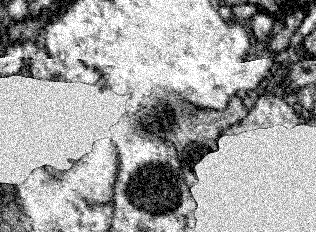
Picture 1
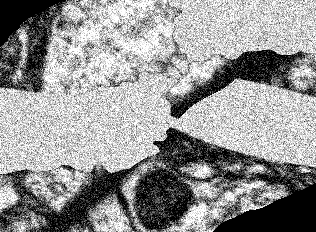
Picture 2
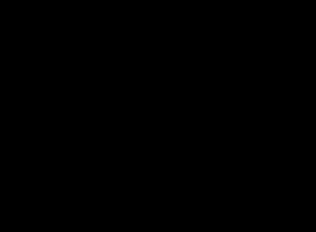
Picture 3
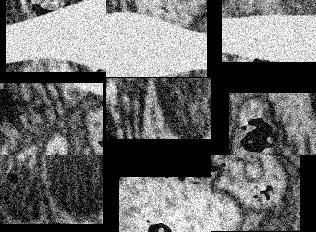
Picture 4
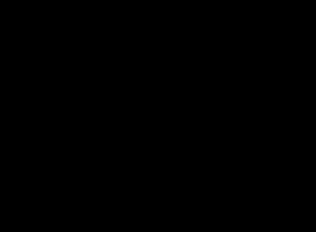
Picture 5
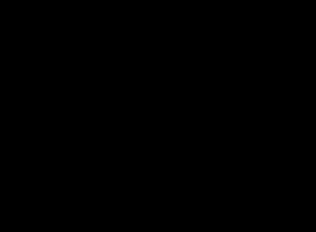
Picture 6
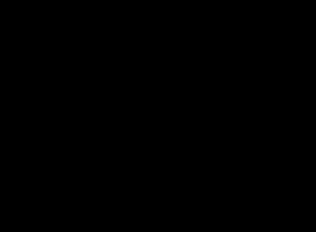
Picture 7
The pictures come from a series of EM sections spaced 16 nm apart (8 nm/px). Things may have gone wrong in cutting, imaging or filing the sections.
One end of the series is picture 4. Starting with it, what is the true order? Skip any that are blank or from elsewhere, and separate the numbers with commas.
4, 2, 1

